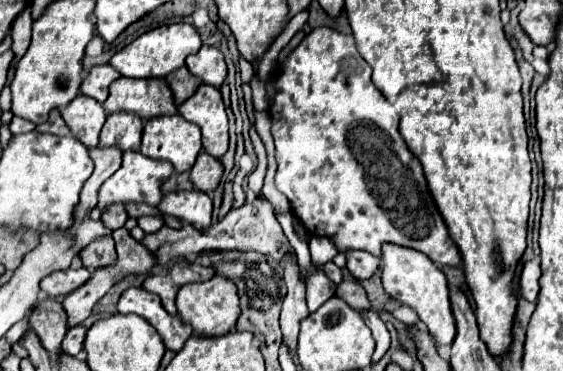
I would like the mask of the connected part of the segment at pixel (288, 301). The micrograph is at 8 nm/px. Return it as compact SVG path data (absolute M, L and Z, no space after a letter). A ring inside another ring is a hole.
M289 252L289 258L281 260L281 266L285 270L285 284L287 284L287 296L281 310L281 330L283 340L289 344L291 352L295 352L299 322L309 316L305 304L305 282L301 280L301 270L297 264L297 256L293 252Z

